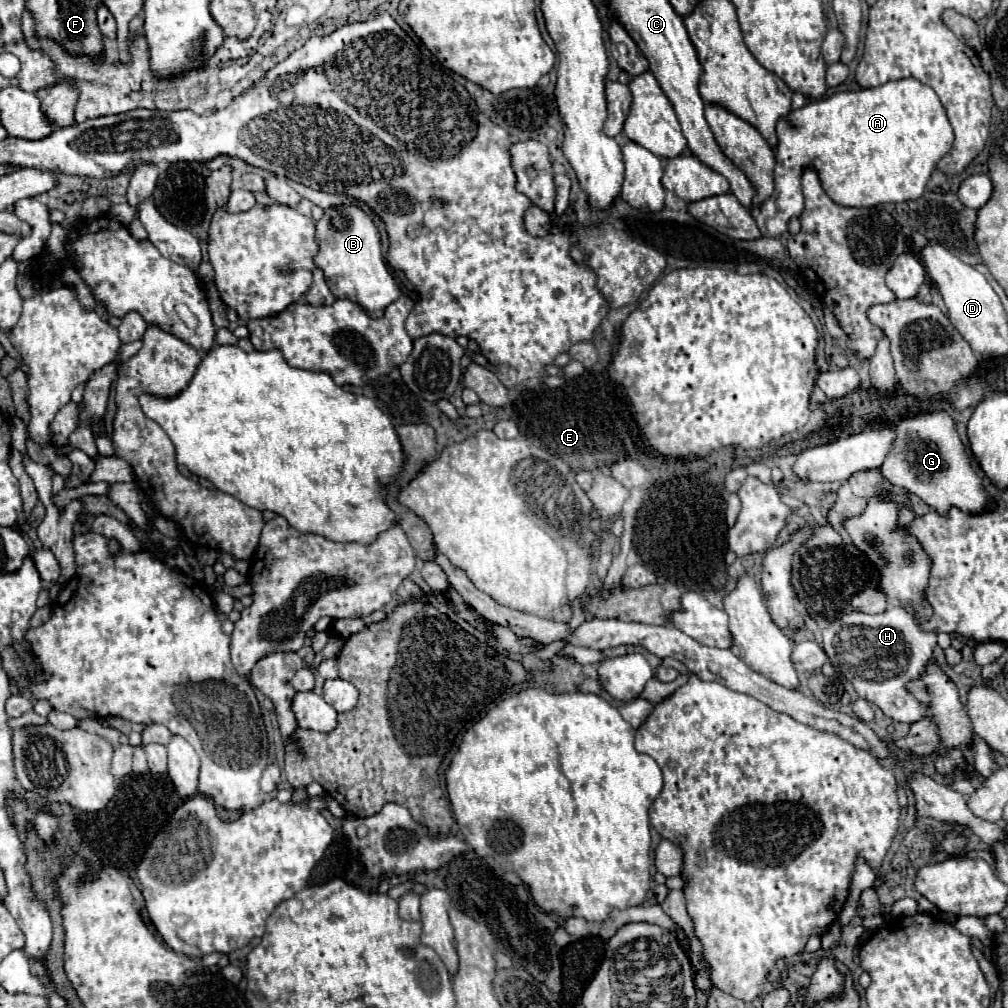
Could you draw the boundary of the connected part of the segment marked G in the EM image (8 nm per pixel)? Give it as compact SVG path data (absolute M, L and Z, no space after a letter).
M945 410L903 416L897 424L889 424L883 418L873 418L869 426L873 430L883 430L887 426L895 430L895 446L891 446L891 454L887 454L881 466L883 478L893 486L905 488L909 494L919 496L931 510L943 516L947 516L951 508L959 508L967 514L983 512L987 508L989 494L983 486L983 478L959 438L955 420Z

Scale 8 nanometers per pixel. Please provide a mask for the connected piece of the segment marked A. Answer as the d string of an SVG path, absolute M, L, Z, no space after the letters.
M915 78L887 82L877 88L857 90L857 92L837 92L823 100L805 104L799 110L793 110L789 116L783 116L777 122L777 166L775 166L775 192L767 198L759 216L755 216L757 226L763 236L781 236L787 232L787 224L793 216L803 212L803 194L801 194L801 176L803 170L813 168L819 174L821 186L827 196L847 208L871 208L887 202L907 202L923 194L925 184L935 170L935 162L943 158L953 144L953 130L945 116L945 108L937 94L921 84Z

